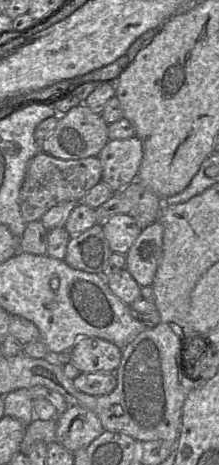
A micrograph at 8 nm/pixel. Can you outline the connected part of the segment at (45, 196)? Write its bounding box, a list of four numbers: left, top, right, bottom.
[19,151,102,223]

